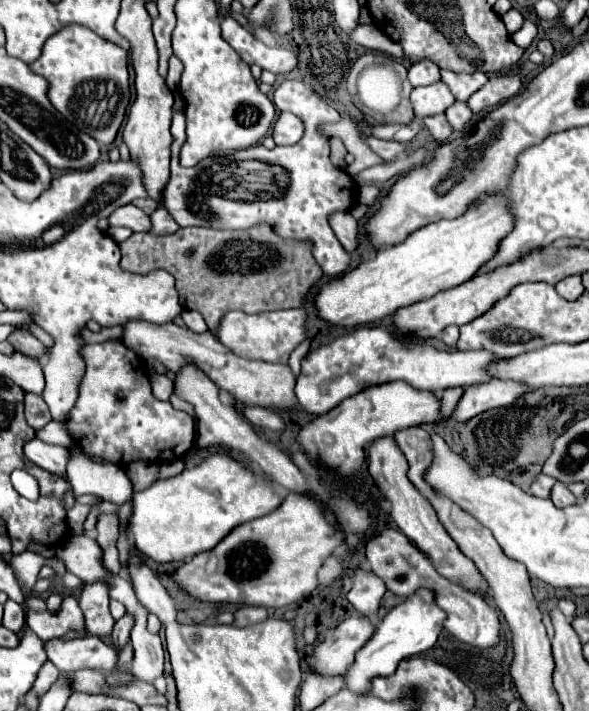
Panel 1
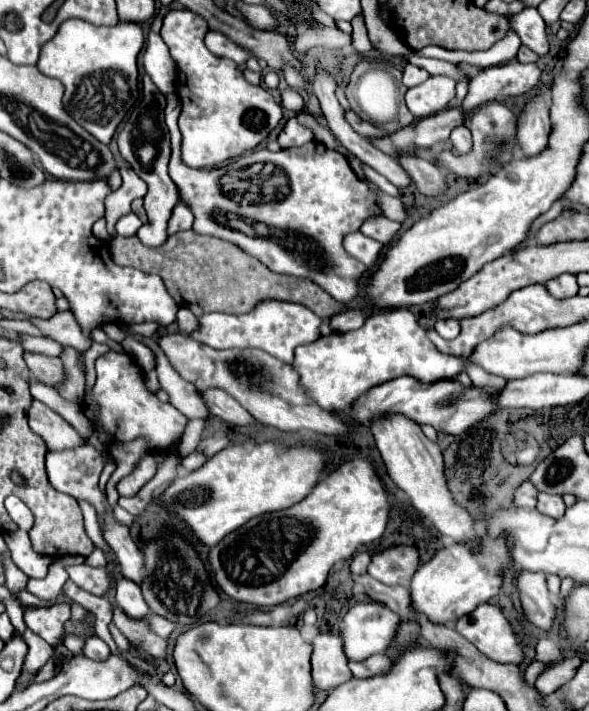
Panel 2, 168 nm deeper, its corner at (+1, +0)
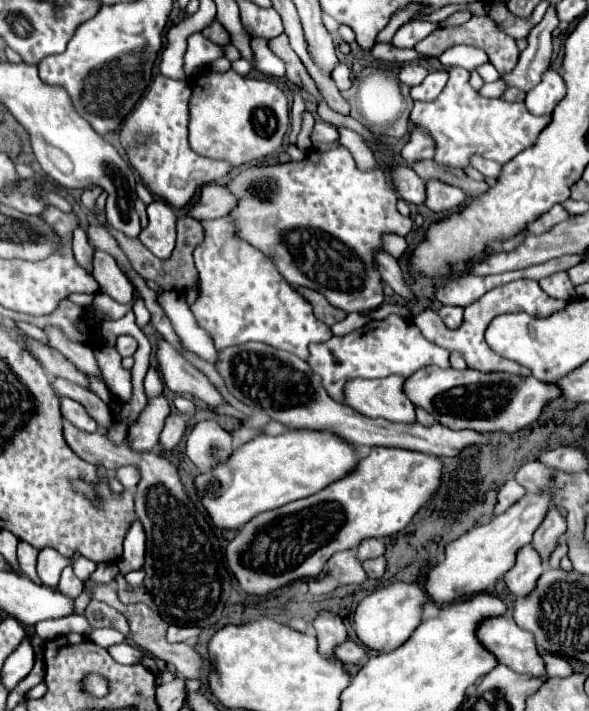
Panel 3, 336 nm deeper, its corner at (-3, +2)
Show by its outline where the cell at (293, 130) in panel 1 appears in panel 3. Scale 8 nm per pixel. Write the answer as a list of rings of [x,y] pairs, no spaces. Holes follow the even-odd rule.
[[[318,121],[314,125],[314,133],[312,133],[312,141],[322,141],[322,143],[334,143],[338,141],[340,135],[338,135],[338,129],[330,123],[324,123],[324,121]]]

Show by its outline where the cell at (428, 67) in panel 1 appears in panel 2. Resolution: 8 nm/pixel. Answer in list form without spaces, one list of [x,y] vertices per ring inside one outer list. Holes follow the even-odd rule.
[[[406,65],[406,67],[404,67],[402,83],[404,83],[406,87],[416,87],[416,85],[424,83],[428,77],[430,77],[430,73],[428,73],[428,71],[424,71],[424,69],[416,67],[416,65]]]

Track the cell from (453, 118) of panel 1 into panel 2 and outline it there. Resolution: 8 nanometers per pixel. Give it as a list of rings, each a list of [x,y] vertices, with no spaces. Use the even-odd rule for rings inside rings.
[[[458,125],[458,127],[452,131],[450,141],[452,141],[452,145],[456,147],[456,151],[462,153],[462,155],[472,149],[472,133],[470,133],[470,129],[468,129],[466,125]]]

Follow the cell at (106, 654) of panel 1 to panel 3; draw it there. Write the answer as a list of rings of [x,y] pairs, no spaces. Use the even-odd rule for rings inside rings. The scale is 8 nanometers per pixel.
[[[120,643],[120,645],[114,645],[108,649],[108,653],[122,665],[134,665],[134,663],[140,663],[148,653],[130,645],[130,643]]]

